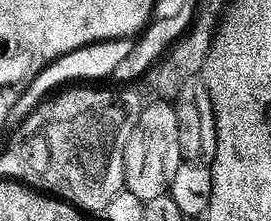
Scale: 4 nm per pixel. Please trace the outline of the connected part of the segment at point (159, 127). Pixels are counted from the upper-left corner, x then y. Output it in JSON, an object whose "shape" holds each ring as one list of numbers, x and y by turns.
{"shape":[[159,101,143,105,136,129,132,130,124,152,125,189,143,203,169,193,173,175,183,161,178,111,169,101]]}

